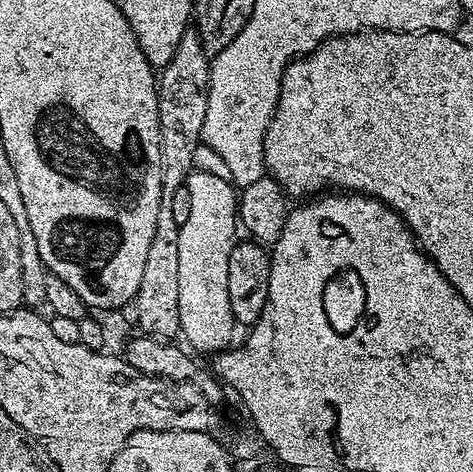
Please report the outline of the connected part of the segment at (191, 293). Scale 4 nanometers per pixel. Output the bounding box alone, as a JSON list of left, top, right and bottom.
[175,168,239,356]

